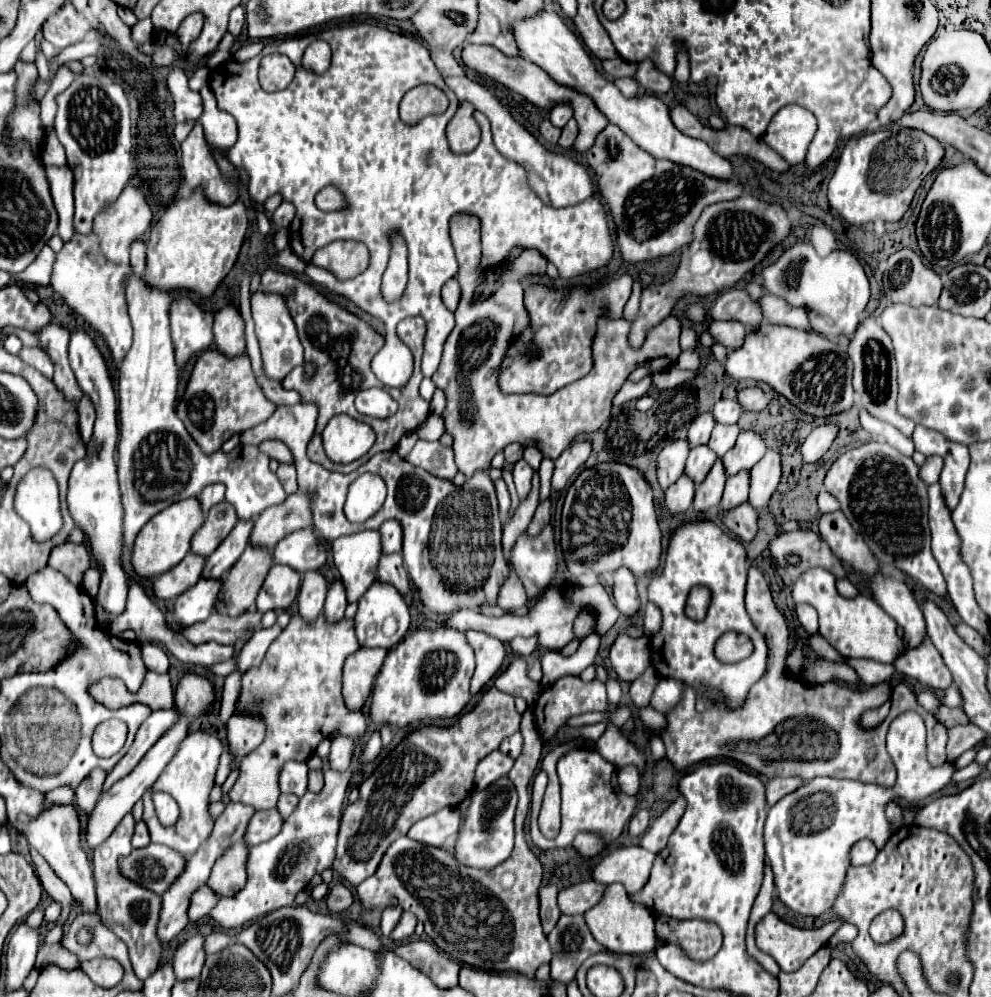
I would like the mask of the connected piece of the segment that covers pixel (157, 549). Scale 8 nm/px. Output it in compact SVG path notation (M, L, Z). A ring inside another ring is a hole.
M195 498L183 500L179 504L171 504L163 512L155 514L135 538L133 556L131 556L135 574L143 580L149 580L179 564L179 560L183 560L185 554L189 552L189 540L197 532L199 524L203 524L203 510L199 508L199 502Z

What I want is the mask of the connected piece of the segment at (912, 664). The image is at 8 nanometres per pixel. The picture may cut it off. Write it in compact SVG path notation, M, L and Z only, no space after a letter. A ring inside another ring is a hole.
M927 638L927 644L923 648L917 648L913 652L905 652L895 660L897 672L925 684L931 688L949 688L951 686L951 674L947 672L947 666L943 664L943 658L939 656L937 648Z

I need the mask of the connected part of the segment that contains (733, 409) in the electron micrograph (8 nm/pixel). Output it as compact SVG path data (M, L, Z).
M719 400L711 414L713 414L717 424L729 426L729 424L735 424L739 420L741 412L743 412L743 408L739 408L737 400Z

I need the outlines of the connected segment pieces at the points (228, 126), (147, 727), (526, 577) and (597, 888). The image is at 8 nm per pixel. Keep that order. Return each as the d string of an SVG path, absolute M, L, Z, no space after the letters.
M203 86L201 92L203 96L203 116L199 118L203 128L205 128L205 138L213 148L229 148L237 140L237 124L235 118L227 112L219 112L215 96L209 86Z
M155 710L143 724L141 728L137 730L137 736L135 736L135 742L131 744L129 752L119 760L119 764L113 768L113 772L107 776L105 780L105 786L103 786L103 792L107 788L111 788L111 784L115 784L119 778L127 776L137 764L139 760L143 758L143 754L177 722L177 714L175 710Z
M545 526L537 538L521 534L511 550L511 558L515 572L523 580L527 596L533 600L539 598L539 594L551 584L557 570L557 552L551 526Z
M587 880L581 882L577 886L569 886L559 890L557 894L557 904L561 914L583 914L589 908L595 906L595 900L599 900L599 896L603 894L603 884Z

